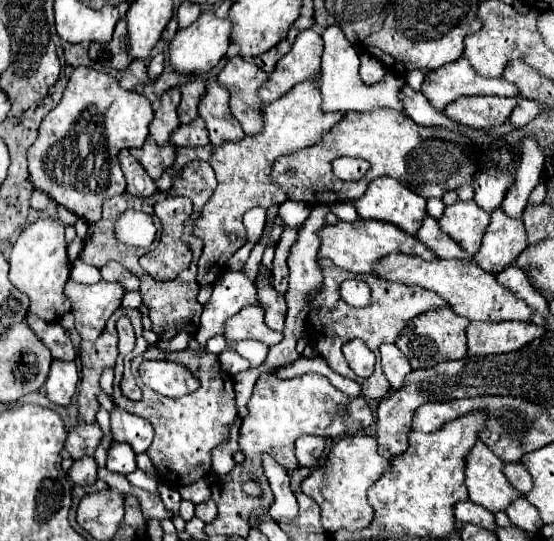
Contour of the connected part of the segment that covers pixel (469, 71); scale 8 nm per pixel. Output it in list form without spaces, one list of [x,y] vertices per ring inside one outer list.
[[[466,58],[444,64],[442,68],[426,74],[420,92],[440,112],[460,96],[518,96],[518,88],[514,88],[514,84],[502,78],[478,76]]]

